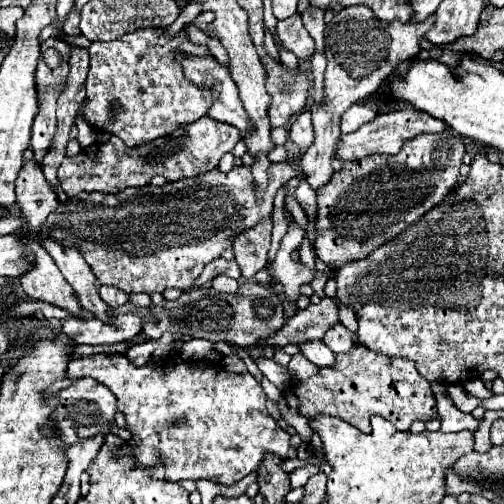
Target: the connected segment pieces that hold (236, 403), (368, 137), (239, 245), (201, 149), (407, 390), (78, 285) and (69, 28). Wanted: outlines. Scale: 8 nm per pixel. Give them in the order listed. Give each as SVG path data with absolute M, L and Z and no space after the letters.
M96 353L72 359L68 365L68 377L72 381L92 377L112 389L119 403L118 409L126 415L128 431L134 435L132 445L136 459L142 465L152 465L152 461L160 457L166 465L168 481L210 479L216 483L232 485L246 477L250 471L256 471L266 453L286 459L290 449L290 435L282 427L276 427L278 423L270 417L266 409L266 393L262 391L260 383L250 373L228 373L219 364L194 369L192 363L195 362L180 359L180 355L170 355L170 361L150 357L146 365L136 367L126 355Z
M402 107L398 111L392 111L392 113L384 113L384 115L378 115L372 123L366 123L362 125L358 131L354 133L348 133L348 135L342 135L338 145L336 145L336 159L362 159L366 155L372 155L372 153L390 153L390 155L396 155L400 151L400 147L404 145L404 141L416 137L416 135L422 135L422 133L442 133L442 131L448 131L448 127L444 125L444 121L436 119L436 117L430 117L428 113L420 113L412 107Z
M264 217L256 227L236 237L232 249L236 253L236 263L244 279L252 279L256 271L260 271L266 265L270 249L270 231L272 231L272 219Z
M208 115L200 121L194 121L192 125L184 125L184 129L176 129L172 137L158 137L156 141L138 145L136 149L128 149L120 137L112 135L110 141L88 145L88 149L82 149L76 157L64 157L58 169L58 179L66 195L74 197L82 191L120 193L126 187L142 187L148 185L154 175L162 175L168 181L196 177L214 169L220 157L226 151L232 151L240 139L240 131L234 125L216 121Z
M354 345L348 353L336 355L334 367L320 369L318 375L302 383L290 383L288 391L298 397L300 413L304 417L310 419L318 413L334 415L364 433L370 433L372 415L388 419L398 431L408 431L414 419L428 421L432 417L438 417L436 399L430 383L418 375L412 361L400 357L386 357L382 353L370 351L364 345Z
M42 241L42 247L52 255L56 265L60 267L64 279L72 285L72 289L78 295L78 301L82 307L92 311L98 319L108 321L106 305L98 295L98 285L92 269L88 269L88 263L84 257L80 257L78 249L64 249L62 245L56 245L56 241Z
M70 11L70 15L68 15L68 19L66 19L66 23L64 23L64 35L68 35L68 37L78 37L80 35L80 31L78 31L78 21L80 21L80 15L78 15L78 11Z

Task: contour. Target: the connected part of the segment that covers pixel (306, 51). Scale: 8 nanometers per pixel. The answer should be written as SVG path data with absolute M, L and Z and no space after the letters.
M298 13L284 21L278 21L276 39L284 49L292 51L298 57L298 61L308 61L310 55L314 55L314 41L304 29L302 17Z

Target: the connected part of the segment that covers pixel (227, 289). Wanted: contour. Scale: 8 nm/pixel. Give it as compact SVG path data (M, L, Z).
M218 275L214 281L212 281L212 287L220 293L236 293L238 291L238 281L236 279L230 279L226 275Z

